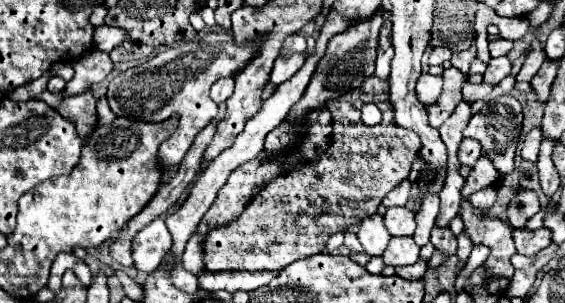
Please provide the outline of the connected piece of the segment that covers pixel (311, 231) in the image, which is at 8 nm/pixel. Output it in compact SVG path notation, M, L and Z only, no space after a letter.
M368 77L368 103L378 105L382 111L382 121L374 127L362 127L362 137L352 137L344 131L334 131L334 143L324 155L320 155L314 163L302 165L298 171L290 171L286 175L276 177L270 185L266 185L256 199L252 199L238 221L212 229L204 239L204 267L206 271L280 271L286 265L324 253L330 235L336 231L344 231L350 225L360 223L368 215L374 215L382 199L388 191L392 191L400 181L404 181L410 173L410 165L418 159L420 139L402 127L394 125L392 105L388 101L388 81L378 77Z

